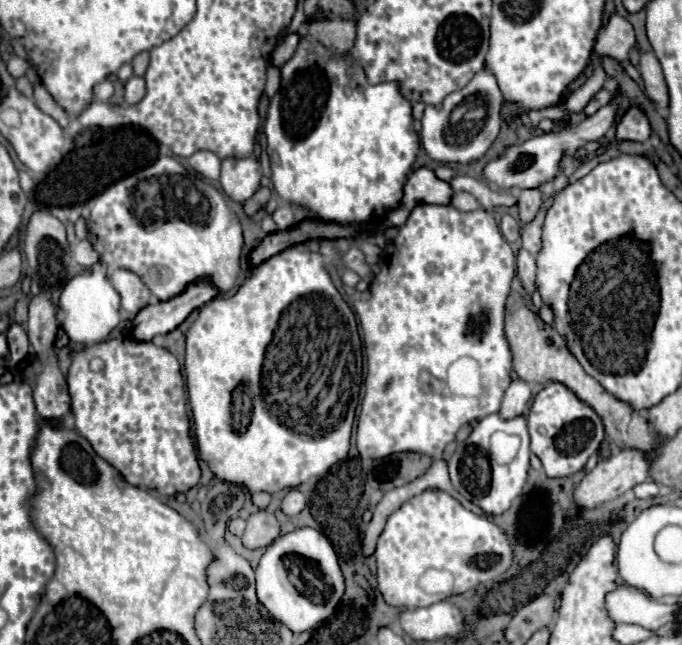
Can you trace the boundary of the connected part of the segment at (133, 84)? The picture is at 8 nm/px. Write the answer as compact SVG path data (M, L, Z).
M132 77L126 81L124 87L124 99L128 105L136 105L136 101L144 99L144 77Z

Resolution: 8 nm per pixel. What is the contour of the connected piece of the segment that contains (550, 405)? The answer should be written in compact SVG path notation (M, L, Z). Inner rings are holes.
M548 383L534 397L528 413L528 429L532 451L542 461L548 477L570 477L582 471L588 457L594 455L604 441L604 427L600 417L562 383Z

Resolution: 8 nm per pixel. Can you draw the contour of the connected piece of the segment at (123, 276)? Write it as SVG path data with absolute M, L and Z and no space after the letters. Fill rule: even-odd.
M114 271L110 277L110 283L114 285L114 289L120 293L122 299L122 309L126 313L136 315L142 307L146 307L152 299L150 289L144 285L144 281L132 273L132 271Z

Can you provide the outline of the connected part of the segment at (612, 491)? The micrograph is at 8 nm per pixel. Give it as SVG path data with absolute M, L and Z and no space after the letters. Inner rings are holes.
M624 449L624 451L616 451L612 453L608 459L604 459L602 463L598 463L578 485L574 499L576 505L582 509L592 509L596 505L602 505L606 501L612 501L620 495L624 495L626 491L630 491L634 485L642 483L648 479L648 459L644 453L636 451L636 449Z

